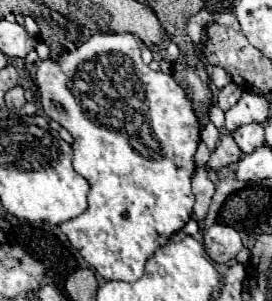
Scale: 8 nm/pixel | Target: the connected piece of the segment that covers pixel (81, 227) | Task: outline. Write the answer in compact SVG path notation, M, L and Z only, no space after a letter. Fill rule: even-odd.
M97 33L57 61L37 61L35 83L45 115L71 133L73 169L89 183L87 211L63 221L59 229L105 281L141 279L147 259L191 219L193 157L199 143L199 123L191 99L171 73L151 71L141 61L139 43L131 33ZM55 103L65 111L57 111Z

